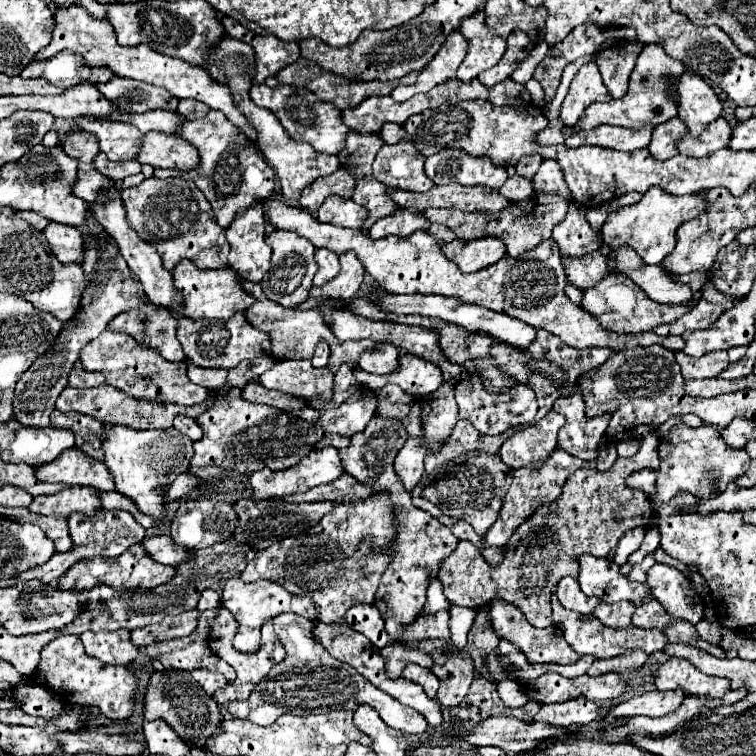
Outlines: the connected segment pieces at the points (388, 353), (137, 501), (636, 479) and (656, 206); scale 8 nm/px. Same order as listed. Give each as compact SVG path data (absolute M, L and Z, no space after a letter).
M378 343L376 351L362 353L358 367L362 367L368 373L376 375L390 375L392 371L398 369L398 349L390 343Z
M106 427L104 437L106 467L114 475L116 491L130 497L138 511L150 515L156 525L162 523L166 517L166 497L160 493L160 489L166 489L178 473L188 471L190 459L194 455L192 441L174 427L166 431L134 431L130 427Z
M642 469L642 471L636 471L634 475L630 475L628 479L626 479L626 483L628 483L628 487L630 489L642 489L646 495L654 495L654 491L656 491L656 487L654 487L654 483L656 483L656 471L650 471L650 469Z
M650 187L650 191L644 193L636 205L620 207L618 211L608 215L602 227L602 241L612 249L622 247L626 243L642 257L646 265L660 265L662 259L666 259L666 255L670 255L676 247L678 225L688 219L694 219L704 207L706 203L700 193L676 197L660 191L660 187Z

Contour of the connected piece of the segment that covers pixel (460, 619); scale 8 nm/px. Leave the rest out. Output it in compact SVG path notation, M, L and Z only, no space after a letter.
M451 606L449 613L451 640L458 649L462 650L467 644L467 634L474 622L476 611L467 607Z

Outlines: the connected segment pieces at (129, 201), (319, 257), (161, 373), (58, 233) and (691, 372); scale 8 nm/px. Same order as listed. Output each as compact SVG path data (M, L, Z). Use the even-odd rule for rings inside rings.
M180 177L144 179L140 185L124 189L122 201L132 229L150 243L162 257L162 267L172 271L178 261L190 259L198 269L222 269L228 265L226 231L216 223L208 199L192 181Z
M316 249L316 263L318 263L318 273L314 275L314 285L320 287L334 279L340 271L340 261L338 255L328 251L328 249Z
M102 331L98 339L94 339L82 349L80 361L84 369L104 373L108 385L122 389L126 395L132 395L132 397L142 397L142 399L156 401L156 403L176 403L176 405L190 407L190 405L202 403L208 395L208 389L194 385L186 377L186 361L180 361L180 363L166 361L160 353L144 345L138 345L126 333Z
M50 221L50 225L44 229L44 237L48 239L48 243L50 243L56 259L60 259L60 263L82 263L84 239L76 227Z
M678 351L676 361L682 367L684 379L712 379L712 377L718 377L730 363L726 351L712 351L710 355L702 355L698 359L688 357L682 351Z

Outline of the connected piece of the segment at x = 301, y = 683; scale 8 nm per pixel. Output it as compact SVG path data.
M282 613L272 619L276 635L280 637L286 657L282 663L274 665L270 673L254 687L252 695L246 701L230 701L226 703L226 711L232 717L252 721L256 725L270 725L274 723L280 715L294 713L294 715L308 715L308 713L318 713L318 711L330 711L330 709L346 709L346 711L356 711L358 705L368 703L372 705L382 721L402 733L414 733L420 735L426 731L428 723L418 711L412 711L410 707L404 707L396 699L390 699L384 691L374 687L368 679L358 675L350 665L334 659L328 655L328 651L312 637L312 621L294 615L294 613Z

